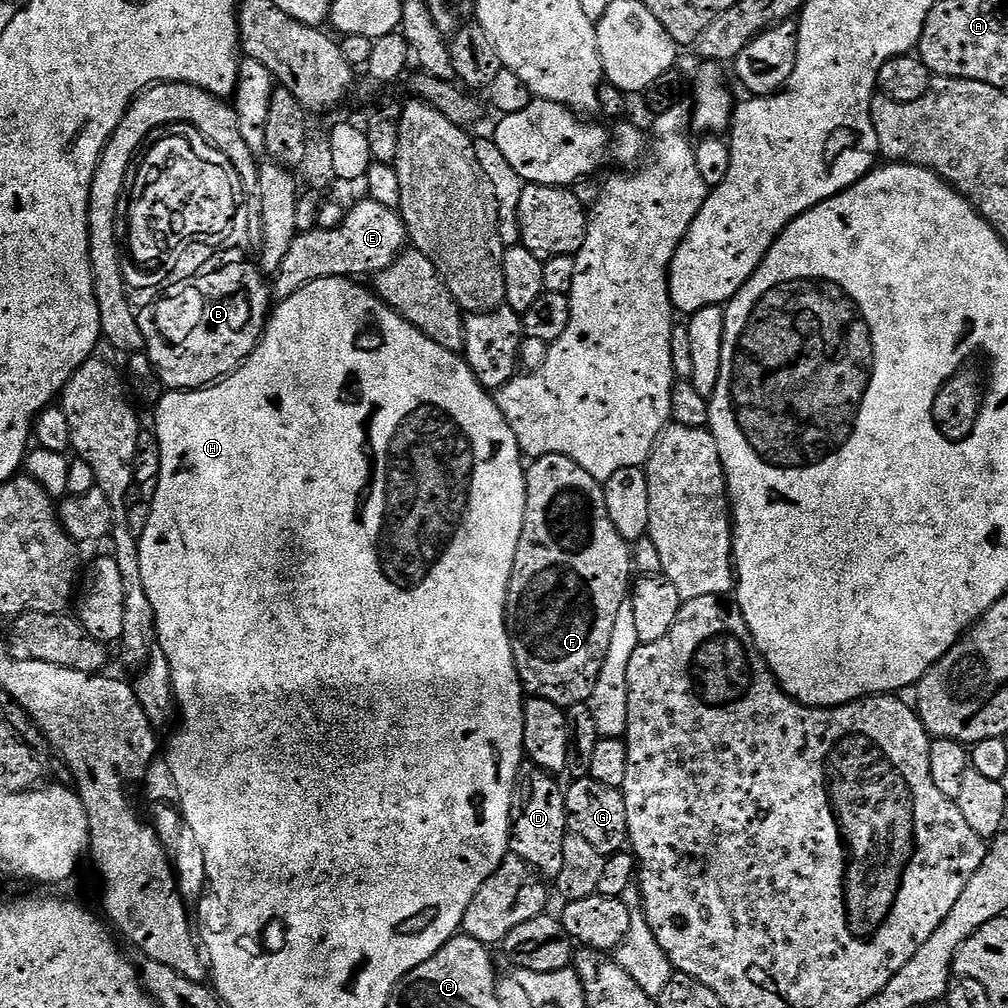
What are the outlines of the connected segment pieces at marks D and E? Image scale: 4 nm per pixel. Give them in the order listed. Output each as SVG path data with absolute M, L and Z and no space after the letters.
M525 762L516 777L516 795L512 798L511 855L522 858L544 878L554 878L562 871L562 842L569 834L564 792L556 780L553 773Z
M370 198L363 199L358 201L353 208L349 207L345 211L343 222L336 228L317 226L311 230L301 231L294 238L294 242L290 242L290 250L286 253L282 266L274 273L274 296L277 301L298 294L298 290L302 290L302 286L322 278L334 278L335 276L347 276L349 278L375 277L377 272L386 270L386 266L390 266L398 259L400 253L405 251L406 245L409 243L408 231L399 211L382 206Z

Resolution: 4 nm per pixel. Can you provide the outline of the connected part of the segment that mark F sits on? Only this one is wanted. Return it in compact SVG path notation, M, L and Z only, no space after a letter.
M562 454L537 456L527 465L524 477L526 514L508 587L508 637L525 693L567 710L575 704L587 704L594 694L618 610L630 596L632 548L610 522L604 484L586 474L578 462Z

